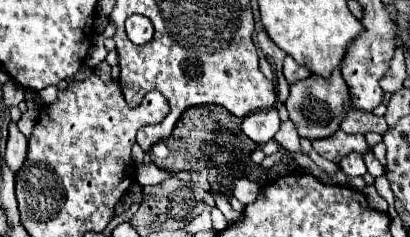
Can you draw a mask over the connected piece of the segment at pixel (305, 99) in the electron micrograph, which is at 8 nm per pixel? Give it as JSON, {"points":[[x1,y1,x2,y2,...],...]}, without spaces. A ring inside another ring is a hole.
{"points":[[336,69,330,79,310,75,308,79,290,85,290,97,286,101,286,109,298,129,298,135,314,141,314,139,326,139,328,135,334,135,340,129,340,123,346,117,346,113,352,111,354,107,350,103,350,91,346,87,346,81,342,79,340,69]]}

